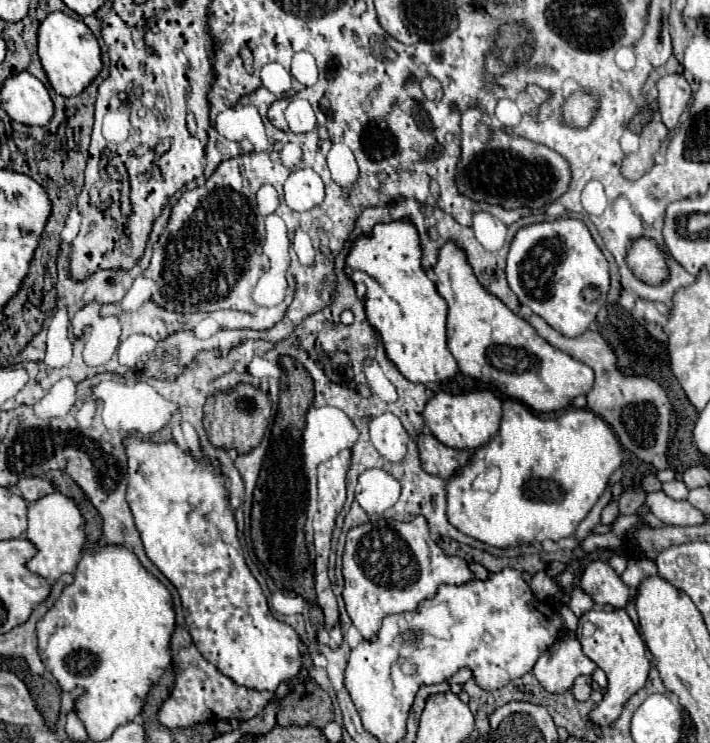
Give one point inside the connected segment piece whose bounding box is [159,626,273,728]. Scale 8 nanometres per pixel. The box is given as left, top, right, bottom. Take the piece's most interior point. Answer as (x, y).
(202, 694)

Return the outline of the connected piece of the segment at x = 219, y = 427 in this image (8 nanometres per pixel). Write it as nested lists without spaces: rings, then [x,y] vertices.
[[[239,382],[229,392],[217,392],[209,396],[203,410],[205,410],[205,418],[203,418],[205,430],[209,434],[209,440],[215,446],[235,448],[237,452],[249,452],[251,448],[255,448],[261,442],[267,430],[267,420],[271,416],[271,398],[261,388]]]

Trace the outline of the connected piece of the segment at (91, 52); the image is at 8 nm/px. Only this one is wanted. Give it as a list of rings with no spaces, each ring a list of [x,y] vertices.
[[[51,12],[39,26],[39,58],[43,70],[53,86],[53,90],[61,96],[77,96],[81,94],[89,82],[101,72],[101,50],[93,32],[73,16],[63,12]]]

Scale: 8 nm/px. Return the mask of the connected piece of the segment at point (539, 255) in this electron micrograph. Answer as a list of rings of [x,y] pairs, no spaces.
[[[559,218],[517,230],[507,254],[507,282],[519,302],[529,306],[533,314],[541,316],[551,328],[565,336],[579,336],[591,326],[591,322],[595,322],[597,310],[605,304],[605,294],[609,290],[609,266],[583,220]]]

